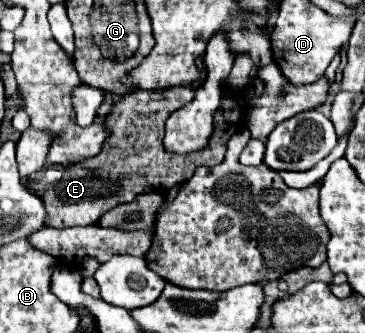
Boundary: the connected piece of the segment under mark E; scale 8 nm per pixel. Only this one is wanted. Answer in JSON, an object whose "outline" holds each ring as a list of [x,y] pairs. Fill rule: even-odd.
{"outline":[[[137,90],[125,98],[121,98],[115,108],[103,118],[107,130],[119,136],[119,144],[125,148],[111,146],[113,142],[105,142],[99,156],[81,160],[79,164],[71,164],[71,168],[41,168],[35,172],[37,176],[29,178],[27,188],[33,190],[47,208],[47,226],[53,228],[67,228],[67,226],[87,226],[95,224],[99,216],[117,204],[131,202],[137,194],[143,192],[157,192],[161,188],[171,188],[175,184],[187,182],[199,166],[213,166],[219,164],[227,150],[227,140],[235,130],[239,130],[245,122],[229,124],[227,134],[211,136],[209,146],[193,152],[189,156],[169,154],[163,148],[163,134],[165,134],[165,120],[167,116],[187,104],[193,94],[149,94]]]}

